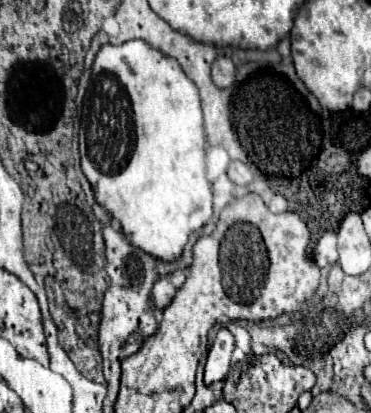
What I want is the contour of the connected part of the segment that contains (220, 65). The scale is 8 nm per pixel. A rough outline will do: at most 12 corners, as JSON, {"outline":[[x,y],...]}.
{"outline":[[218,57],[212,81],[220,89],[236,83],[232,59]]}

